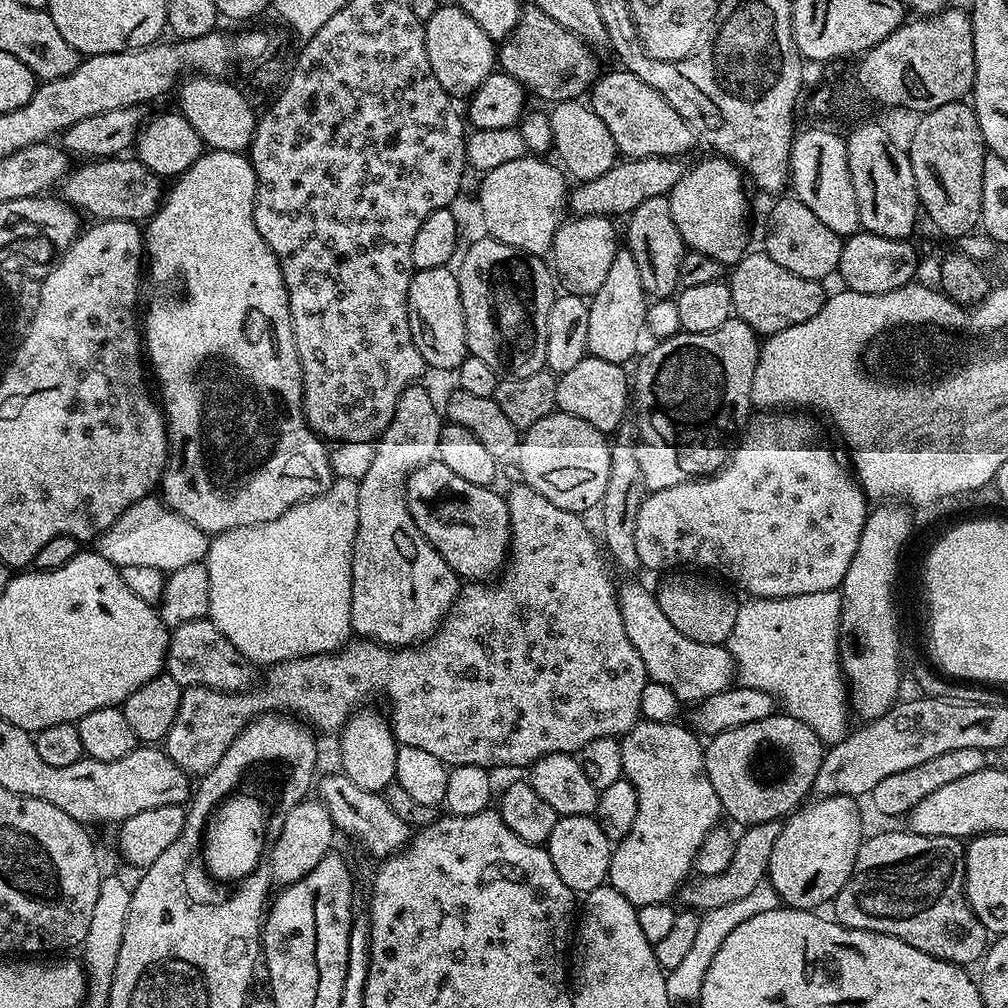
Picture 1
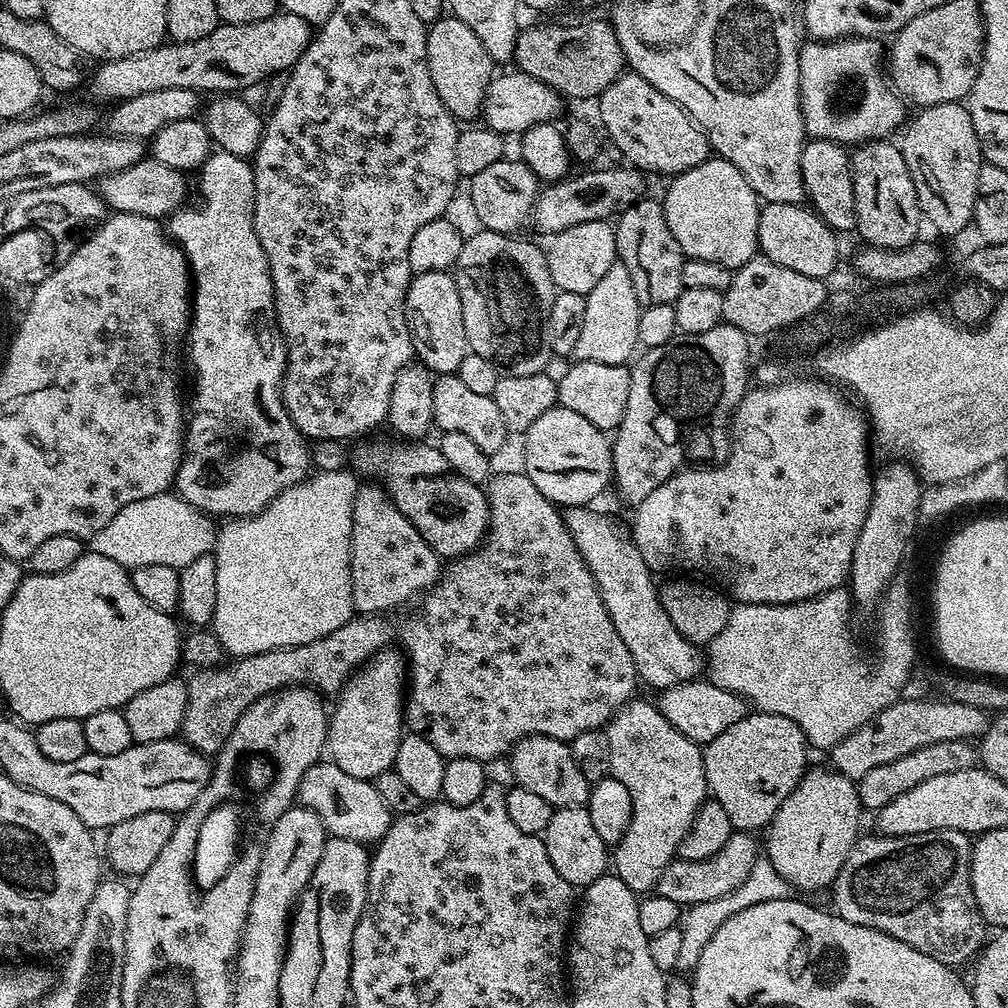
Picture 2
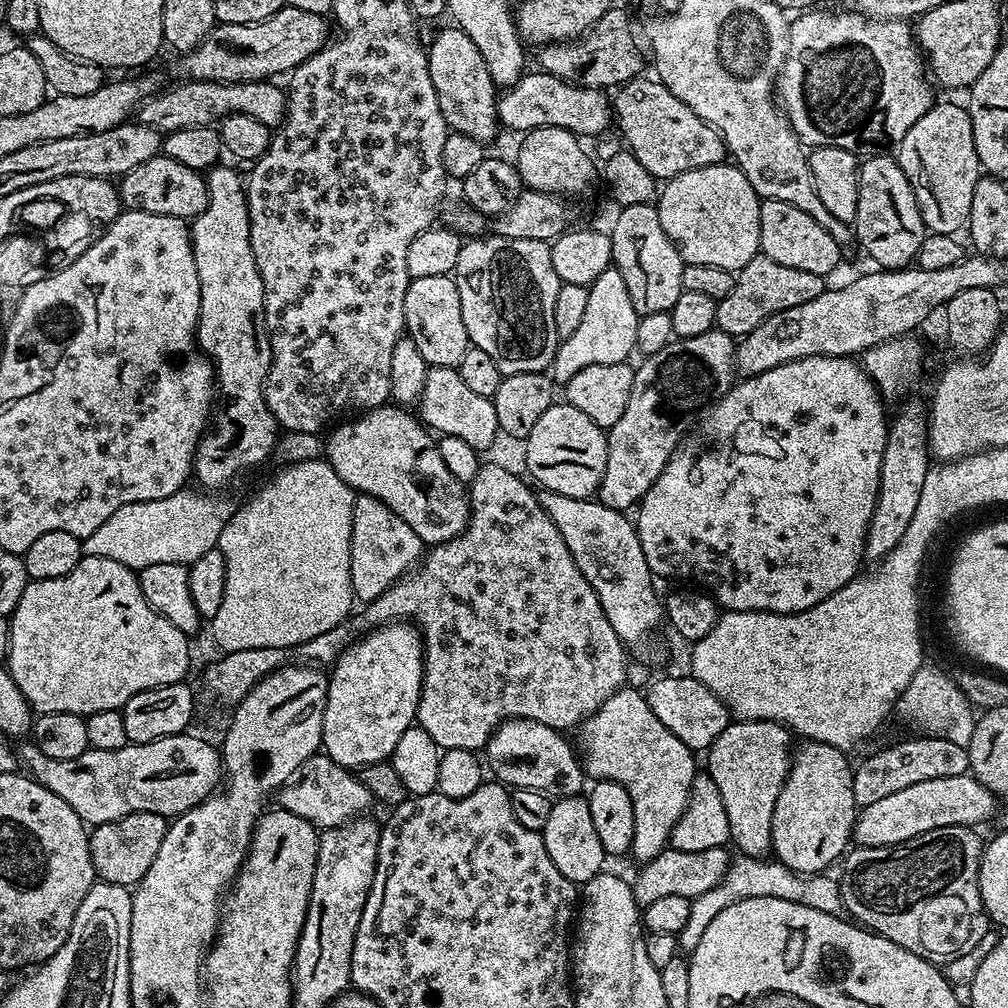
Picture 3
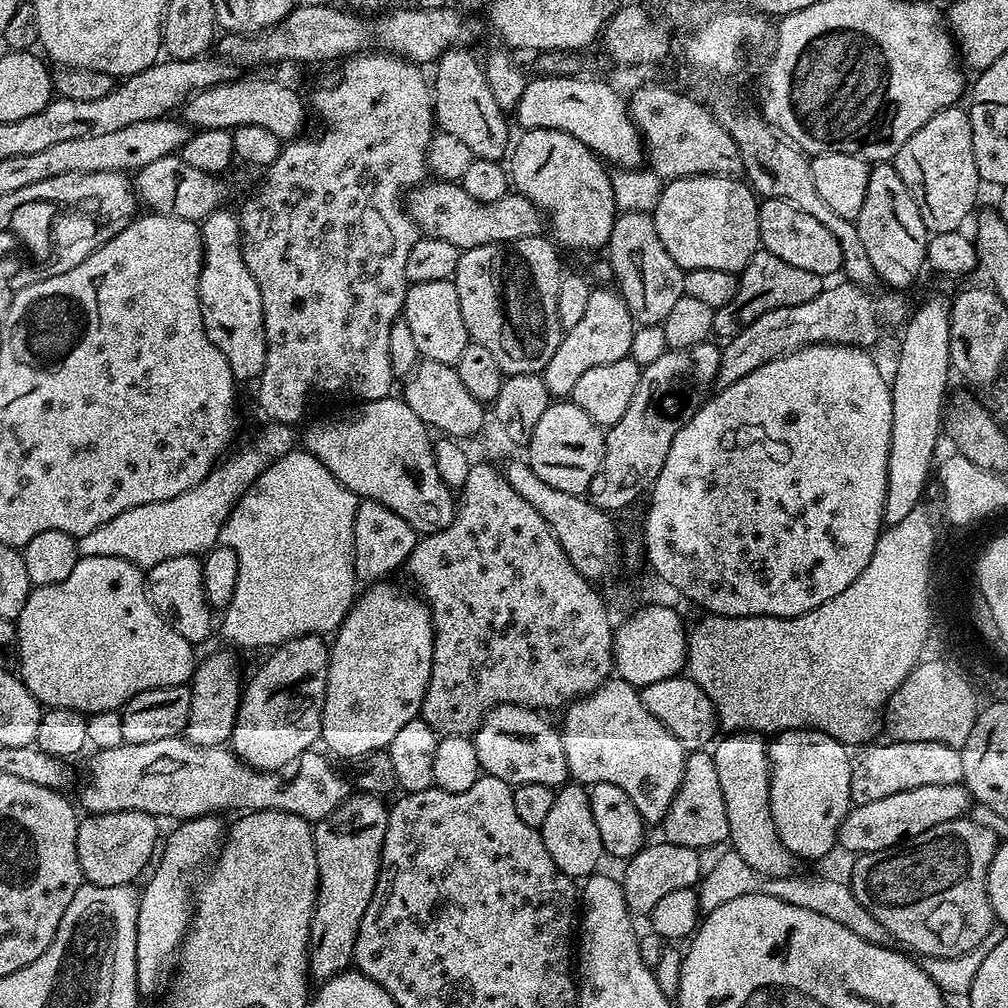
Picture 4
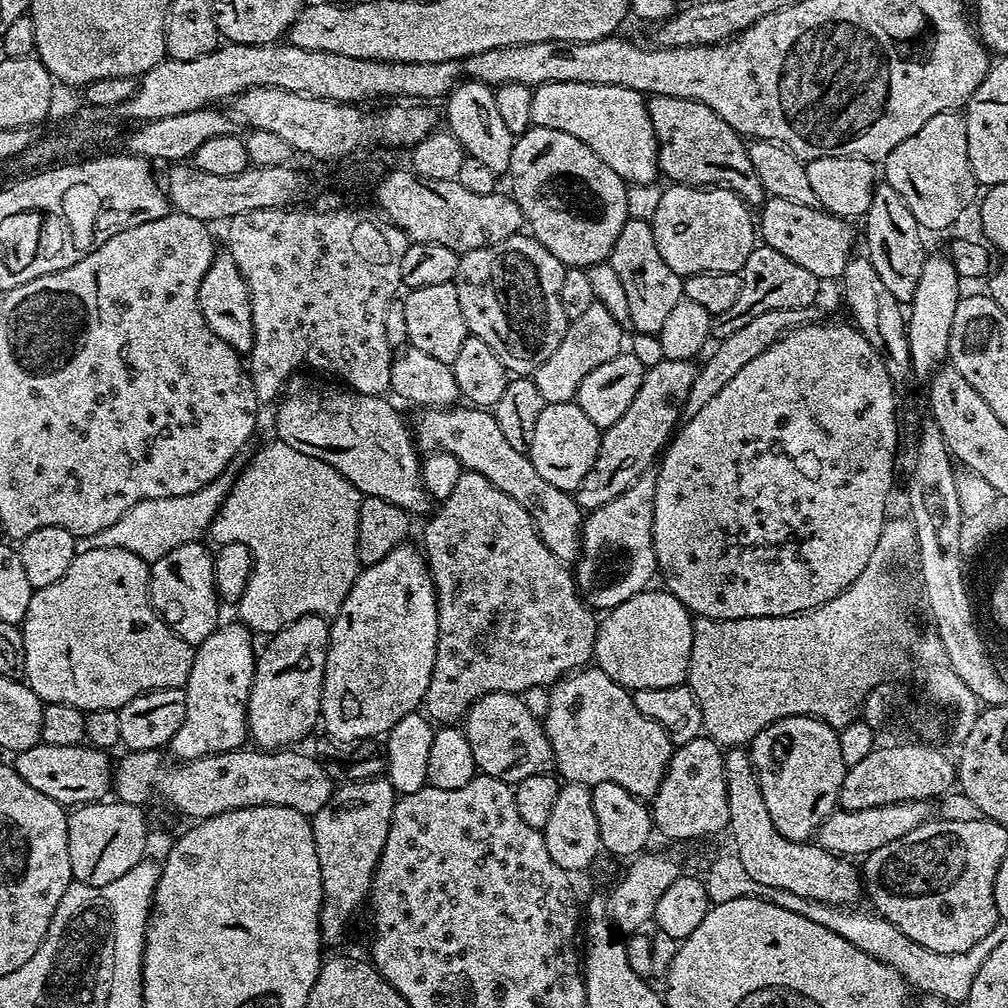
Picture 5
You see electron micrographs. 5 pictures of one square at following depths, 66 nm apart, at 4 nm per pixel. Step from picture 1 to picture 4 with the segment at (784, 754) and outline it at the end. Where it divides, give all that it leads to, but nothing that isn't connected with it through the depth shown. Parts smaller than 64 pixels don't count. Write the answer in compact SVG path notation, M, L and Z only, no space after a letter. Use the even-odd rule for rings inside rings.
M728 734L720 745L711 749L714 758L714 770L718 770L718 783L722 785L722 799L726 802L726 818L728 819L728 840L731 851L737 852L759 876L791 876L793 875L794 857L778 838L778 830L774 826L774 818L770 814L770 782L768 774L768 745L760 734Z

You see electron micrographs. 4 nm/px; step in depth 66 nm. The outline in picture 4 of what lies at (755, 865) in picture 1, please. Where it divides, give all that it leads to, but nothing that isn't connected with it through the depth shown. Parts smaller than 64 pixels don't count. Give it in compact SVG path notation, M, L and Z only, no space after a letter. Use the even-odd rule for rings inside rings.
M667 842L660 844L645 843L644 848L638 854L634 854L623 865L624 898L626 906L633 917L651 917L654 906L658 906L659 900L674 890L683 888L696 888L700 883L702 867L700 868L701 853L694 848L686 846L674 846Z

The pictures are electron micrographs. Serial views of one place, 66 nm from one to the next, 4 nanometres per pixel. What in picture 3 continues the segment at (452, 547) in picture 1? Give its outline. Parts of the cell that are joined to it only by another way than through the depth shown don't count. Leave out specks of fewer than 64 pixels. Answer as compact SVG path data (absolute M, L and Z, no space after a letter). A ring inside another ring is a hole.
M381 406L367 409L349 424L337 423L326 436L326 459L338 478L342 478L353 492L373 496L390 506L390 510L394 510L394 514L418 534L421 545L441 544L464 531L468 525L468 490L463 482L450 474L446 462L442 462L440 445L433 433L408 412L411 411L404 406Z

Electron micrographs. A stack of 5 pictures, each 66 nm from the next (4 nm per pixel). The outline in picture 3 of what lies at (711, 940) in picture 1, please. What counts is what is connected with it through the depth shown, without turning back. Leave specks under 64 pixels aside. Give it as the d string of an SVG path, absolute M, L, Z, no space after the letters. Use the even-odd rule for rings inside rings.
M736 854L729 859L728 869L722 882L718 882L718 886L714 886L714 890L706 890L706 894L698 894L692 899L690 918L686 918L686 926L682 926L678 937L679 947L685 953L692 953L694 946L698 946L698 942L702 938L702 930L706 930L706 926L710 926L710 922L714 922L714 918L718 918L718 914L722 910L726 910L726 906L734 906L734 902L746 898L782 898L786 902L798 902L798 906L810 906L810 910L822 910L822 914L834 914L835 916L844 912L844 903L840 897L840 882L835 875L818 872L795 872L775 858Z

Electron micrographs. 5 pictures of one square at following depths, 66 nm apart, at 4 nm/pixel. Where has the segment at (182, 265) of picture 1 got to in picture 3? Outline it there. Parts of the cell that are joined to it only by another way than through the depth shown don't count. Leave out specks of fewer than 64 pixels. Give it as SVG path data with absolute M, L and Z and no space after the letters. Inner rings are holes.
M217 166L207 173L208 181L208 205L206 210L191 221L190 231L192 233L192 249L194 258L198 266L198 282L200 283L200 323L196 326L196 339L199 347L205 356L209 357L216 370L216 387L218 389L218 399L214 404L214 411L210 417L210 430L205 431L200 437L200 445L196 448L196 463L194 465L195 479L200 479L205 489L220 490L223 484L228 484L239 472L248 472L251 468L256 468L259 464L264 464L276 451L278 439L278 425L270 406L266 406L264 397L264 383L268 377L268 371L272 365L272 343L268 337L268 325L264 322L264 287L262 278L258 274L258 266L254 262L254 250L250 246L250 218L248 217L248 194L246 191L246 180L243 175L239 176L232 168Z

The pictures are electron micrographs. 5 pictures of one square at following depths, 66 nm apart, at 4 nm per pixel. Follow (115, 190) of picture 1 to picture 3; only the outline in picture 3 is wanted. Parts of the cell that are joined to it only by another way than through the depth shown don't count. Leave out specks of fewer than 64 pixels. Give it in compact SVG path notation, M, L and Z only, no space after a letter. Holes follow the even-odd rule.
M163 154L150 158L150 162L142 162L142 166L134 166L134 170L119 177L118 191L125 209L173 216L185 222L201 216L208 205L205 173L198 168L182 166L182 162L174 162L174 158Z

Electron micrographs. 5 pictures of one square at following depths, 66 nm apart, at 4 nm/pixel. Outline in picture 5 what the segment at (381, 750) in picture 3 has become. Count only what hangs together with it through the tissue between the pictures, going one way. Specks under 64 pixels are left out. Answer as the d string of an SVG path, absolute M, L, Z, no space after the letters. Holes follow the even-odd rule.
M411 543L399 544L382 562L367 565L356 577L354 586L350 586L350 594L346 594L346 602L331 617L328 630L328 653L326 654L326 674L322 686L322 702L320 703L320 720L322 728L329 732L336 740L372 740L375 736L383 737L406 714L417 711L423 705L424 695L430 686L430 678L434 674L434 658L438 646L438 610L436 609L436 587L432 585L432 575L428 569L428 562L419 547L411 548Z

